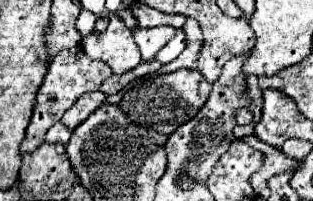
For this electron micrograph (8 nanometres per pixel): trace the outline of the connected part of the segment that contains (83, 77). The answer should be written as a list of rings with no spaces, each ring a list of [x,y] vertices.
[[[71,47],[71,49],[63,49],[61,53],[57,53],[49,65],[49,71],[43,79],[43,85],[37,91],[35,109],[33,109],[33,115],[31,115],[31,121],[29,121],[29,127],[25,131],[25,139],[19,147],[19,151],[21,153],[35,151],[43,143],[45,131],[63,117],[63,113],[79,99],[79,95],[83,95],[87,91],[97,91],[101,87],[101,83],[107,77],[111,77],[111,73],[113,71],[105,63],[87,57],[83,53],[83,47]]]

